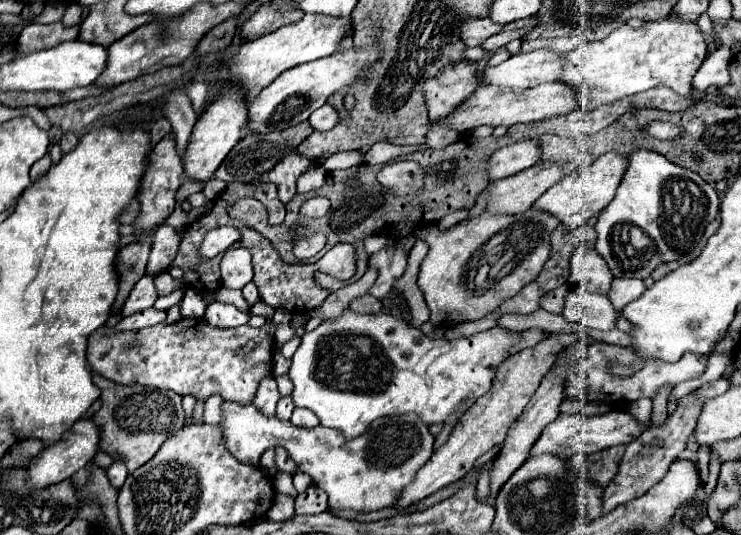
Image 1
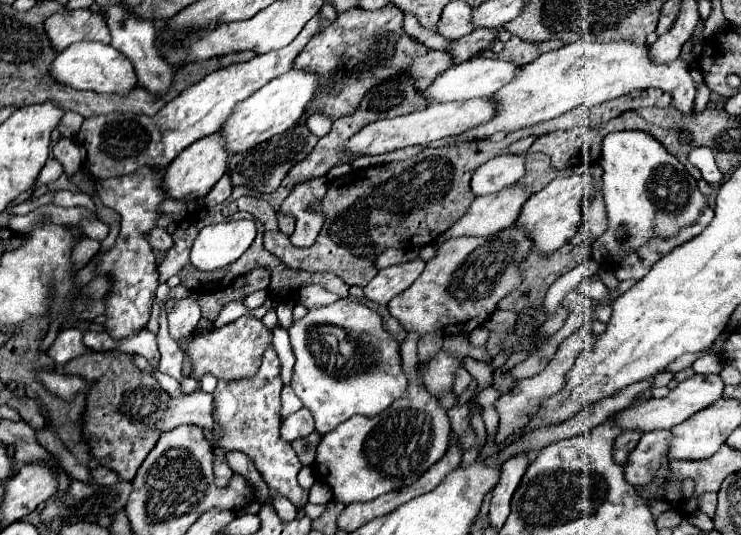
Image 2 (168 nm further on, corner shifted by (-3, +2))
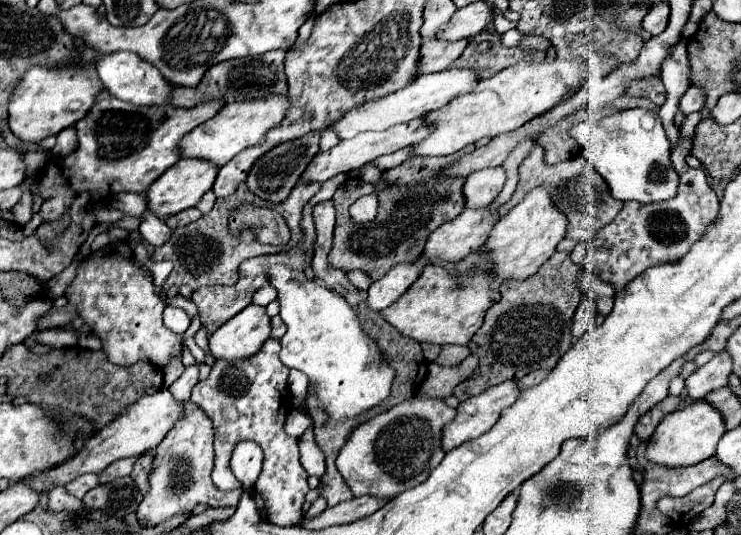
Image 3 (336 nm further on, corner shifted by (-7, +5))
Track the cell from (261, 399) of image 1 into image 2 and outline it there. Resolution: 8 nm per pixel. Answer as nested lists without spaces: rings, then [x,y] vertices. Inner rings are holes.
[[[272,344],[264,350],[262,366],[256,372],[254,378],[246,380],[218,380],[216,386],[216,400],[214,400],[214,436],[216,436],[216,450],[214,450],[214,476],[216,486],[220,486],[220,468],[226,466],[226,452],[242,450],[249,455],[258,472],[262,474],[264,482],[270,488],[270,496],[266,504],[272,504],[276,496],[288,498],[296,508],[304,508],[308,502],[308,490],[298,486],[298,472],[302,468],[302,462],[298,460],[296,452],[292,450],[290,442],[280,440],[280,360],[274,352]]]

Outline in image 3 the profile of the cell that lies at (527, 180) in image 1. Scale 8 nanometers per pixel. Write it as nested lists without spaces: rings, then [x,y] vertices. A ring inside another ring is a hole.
[[[480,207],[464,209],[456,219],[438,227],[426,241],[424,255],[428,259],[440,257],[456,263],[468,253],[478,251],[488,239],[492,227],[500,219],[498,207]]]

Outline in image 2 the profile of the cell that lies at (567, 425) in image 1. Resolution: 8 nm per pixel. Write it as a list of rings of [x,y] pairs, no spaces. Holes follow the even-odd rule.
[[[694,374],[692,378],[680,382],[674,390],[670,390],[670,394],[662,400],[650,398],[644,402],[634,404],[632,408],[624,410],[618,414],[616,424],[622,430],[640,430],[640,432],[652,432],[652,430],[670,430],[672,426],[684,422],[686,418],[690,418],[692,414],[696,414],[698,410],[704,410],[706,406],[714,404],[724,390],[724,382],[718,374]]]

